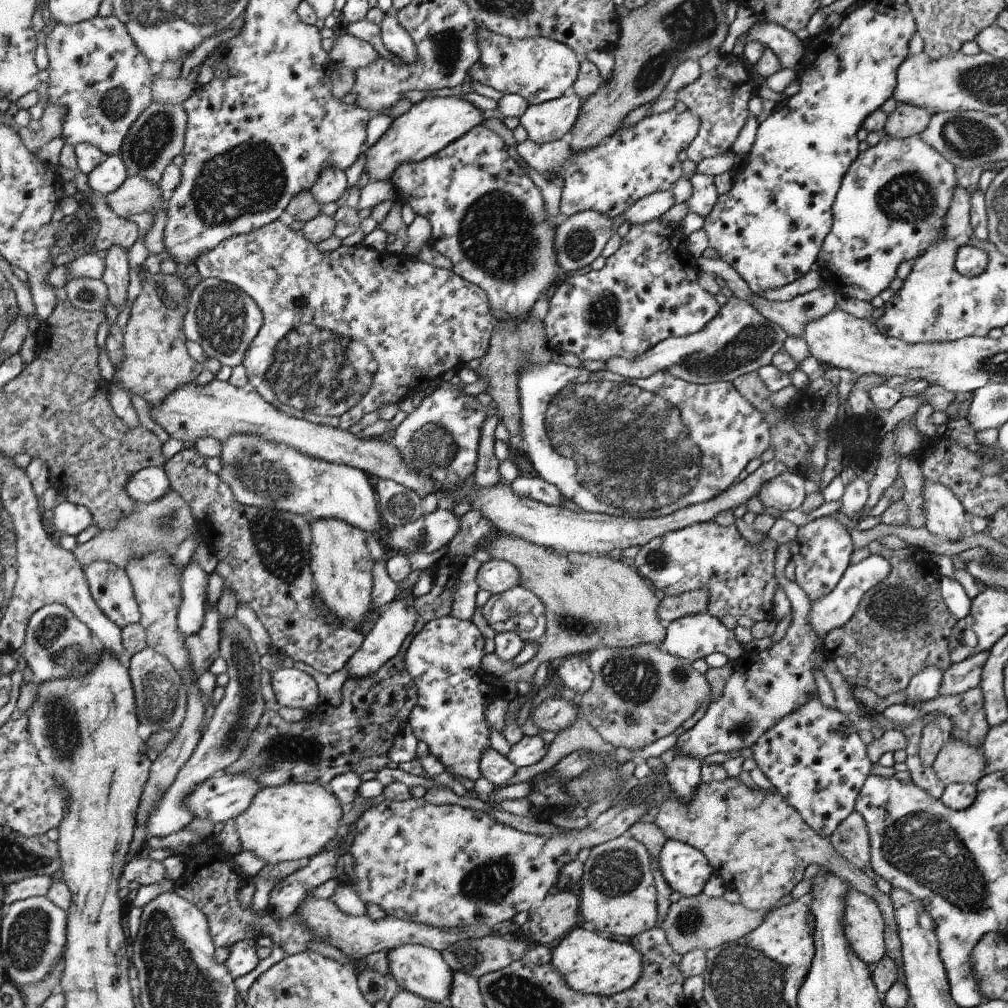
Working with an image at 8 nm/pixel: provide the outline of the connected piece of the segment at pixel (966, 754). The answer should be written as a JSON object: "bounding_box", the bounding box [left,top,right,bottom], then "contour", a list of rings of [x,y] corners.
{"bounding_box":[931,739,985,785],"contour":[[[957,739],[956,741],[946,740],[931,767],[945,785],[977,784],[984,776],[985,764],[980,748],[968,746]]]}

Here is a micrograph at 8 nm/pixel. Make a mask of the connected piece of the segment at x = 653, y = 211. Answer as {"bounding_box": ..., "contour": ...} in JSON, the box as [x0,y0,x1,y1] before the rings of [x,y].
{"bounding_box":[623,190,676,225],"contour":[[[663,190],[632,201],[623,214],[631,225],[646,224],[648,221],[660,219],[674,204],[676,202],[672,191]]]}

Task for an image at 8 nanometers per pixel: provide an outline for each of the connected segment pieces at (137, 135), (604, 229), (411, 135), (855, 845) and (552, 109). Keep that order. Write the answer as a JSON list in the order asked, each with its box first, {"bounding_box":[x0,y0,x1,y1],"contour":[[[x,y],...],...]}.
[{"bounding_box":[121,103,188,185],"contour":[[[152,103],[131,126],[121,152],[130,177],[139,176],[160,185],[164,169],[177,154],[183,154],[188,126],[188,114],[181,104]]]},{"bounding_box":[555,211,613,272],"contour":[[[584,211],[571,217],[560,218],[555,230],[555,249],[557,261],[564,272],[576,272],[594,262],[606,242],[613,235],[612,219],[607,214],[596,211]]]},{"bounding_box":[363,97,487,182],"contour":[[[430,97],[423,101],[413,103],[411,109],[406,114],[395,118],[391,126],[385,129],[383,135],[366,150],[366,163],[364,164],[363,172],[368,174],[370,182],[378,180],[390,181],[396,167],[404,163],[423,161],[425,158],[440,152],[446,145],[464,136],[471,128],[482,124],[487,115],[487,112],[481,111],[471,102],[460,97]]]},{"bounding_box":[830,810,871,868],"contour":[[[856,810],[845,818],[830,836],[833,850],[856,868],[871,864],[869,830],[864,817]]]},{"bounding_box":[519,93,583,145],"contour":[[[575,93],[571,96],[561,95],[558,98],[530,105],[519,118],[528,133],[528,140],[538,145],[557,141],[574,126],[583,100]]]}]

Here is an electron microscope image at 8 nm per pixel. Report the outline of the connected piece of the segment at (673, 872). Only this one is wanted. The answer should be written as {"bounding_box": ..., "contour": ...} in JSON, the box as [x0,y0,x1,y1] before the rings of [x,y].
{"bounding_box":[659,839,715,897],"contour":[[[674,839],[664,843],[659,855],[659,869],[672,892],[680,892],[684,897],[702,893],[715,871],[700,850]]]}

